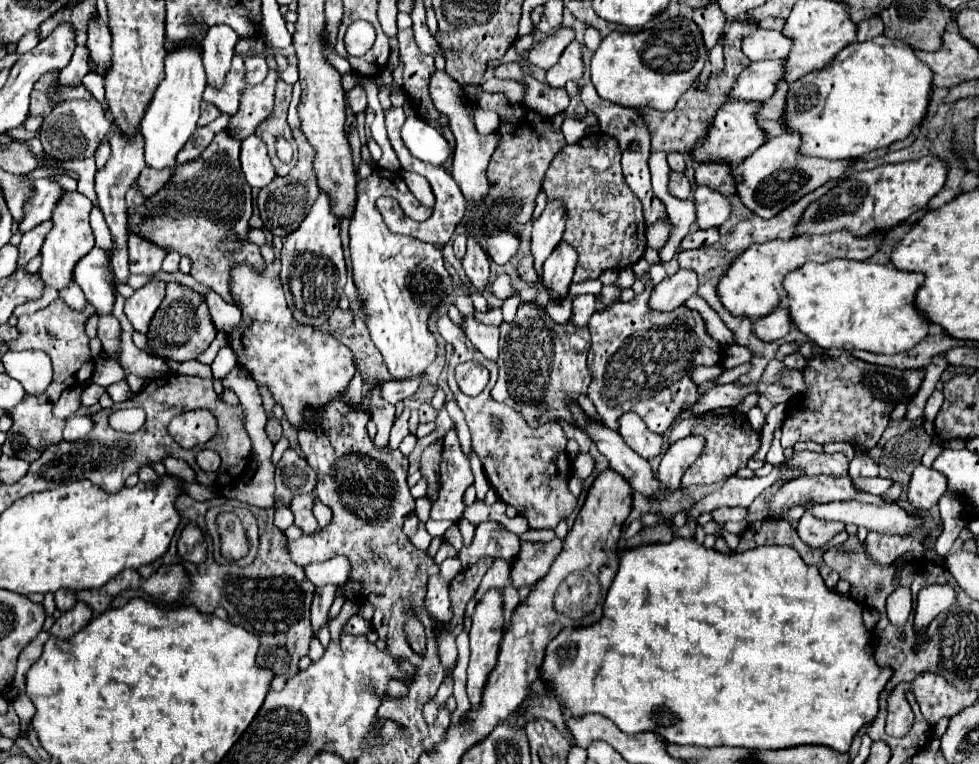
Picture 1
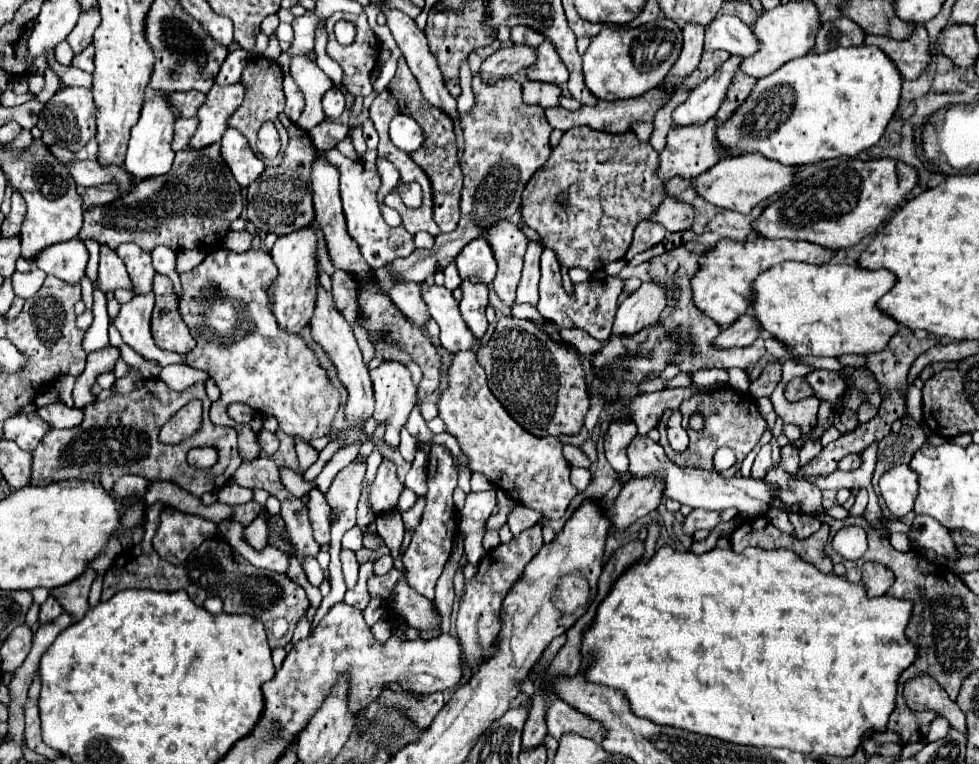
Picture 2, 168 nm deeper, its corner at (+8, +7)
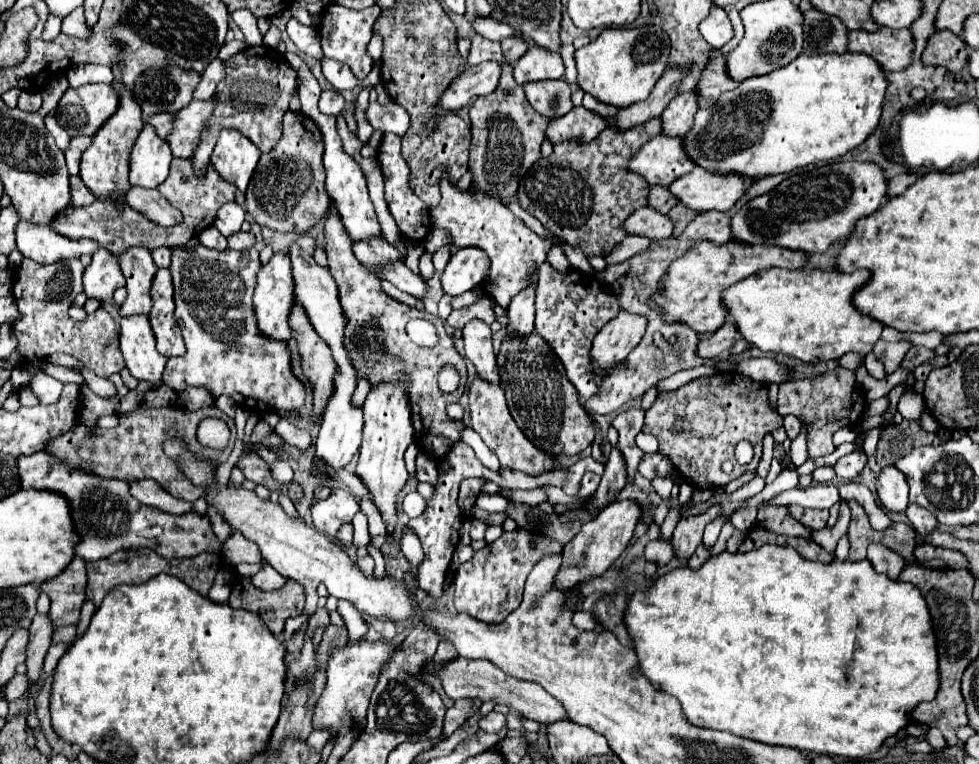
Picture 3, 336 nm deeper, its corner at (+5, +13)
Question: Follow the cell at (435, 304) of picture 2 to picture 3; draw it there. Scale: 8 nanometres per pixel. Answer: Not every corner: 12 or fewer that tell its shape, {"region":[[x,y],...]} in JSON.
{"region":[[393,263],[383,277],[397,289],[421,301],[429,291],[427,281],[405,263]]}

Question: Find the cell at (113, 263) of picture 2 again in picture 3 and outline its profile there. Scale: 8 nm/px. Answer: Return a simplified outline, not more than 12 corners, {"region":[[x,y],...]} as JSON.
{"region":[[107,249],[93,253],[85,269],[87,297],[111,301],[123,285],[119,261]]}

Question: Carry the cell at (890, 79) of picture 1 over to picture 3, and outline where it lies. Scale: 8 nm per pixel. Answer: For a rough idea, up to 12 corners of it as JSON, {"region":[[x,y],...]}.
{"region":[[801,53],[745,79],[685,135],[749,179],[859,147],[887,77],[863,53]]}

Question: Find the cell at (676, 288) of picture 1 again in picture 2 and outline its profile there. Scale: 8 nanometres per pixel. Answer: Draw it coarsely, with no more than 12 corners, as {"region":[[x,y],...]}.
{"region":[[652,281],[620,303],[612,335],[656,325],[666,293]]}

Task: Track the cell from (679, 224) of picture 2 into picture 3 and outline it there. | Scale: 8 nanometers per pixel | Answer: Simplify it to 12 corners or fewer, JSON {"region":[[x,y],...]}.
{"region":[[645,205],[627,219],[629,235],[665,239],[673,221]]}

